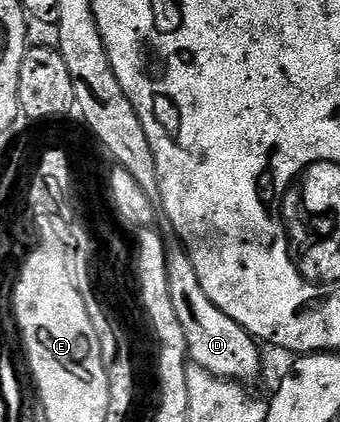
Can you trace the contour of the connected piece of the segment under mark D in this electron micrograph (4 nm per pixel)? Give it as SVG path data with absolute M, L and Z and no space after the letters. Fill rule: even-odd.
M166 234L164 240L171 302L183 327L183 333L186 334L188 358L196 366L220 379L232 379L242 385L248 384L248 379L255 378L261 371L262 348L258 340L243 330L234 319L227 317L227 313L223 313L223 309L219 309L215 301L211 301L211 297L203 293L193 258L179 242L176 234Z

